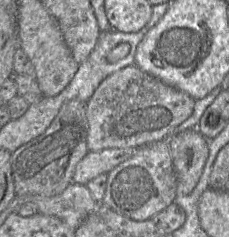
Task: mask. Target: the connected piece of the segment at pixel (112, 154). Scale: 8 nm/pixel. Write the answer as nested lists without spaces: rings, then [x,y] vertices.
[[[138,147],[108,148],[88,152],[77,164],[73,182],[86,185],[100,174],[108,174],[117,165],[129,159]]]

